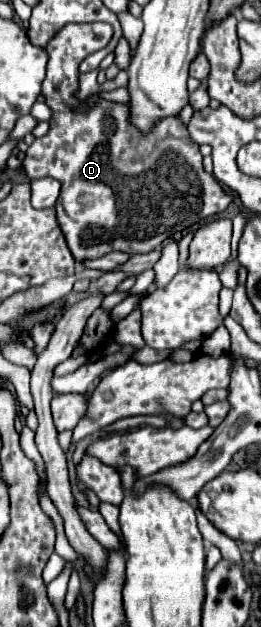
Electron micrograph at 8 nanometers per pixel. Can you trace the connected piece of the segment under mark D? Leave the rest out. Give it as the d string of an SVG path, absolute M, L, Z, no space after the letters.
M108 23L64 25L48 41L46 53L50 59L46 79L42 83L42 95L46 105L52 109L50 131L44 137L34 139L22 161L22 169L30 181L52 177L62 183L62 191L54 209L76 263L82 259L96 259L110 251L124 251L128 255L154 251L174 233L218 215L230 205L230 197L224 193L220 183L204 171L200 147L198 143L192 143L188 127L180 117L160 119L160 123L156 123L148 135L140 135L140 131L132 131L132 123L128 123L128 105L102 99L100 95L90 95L86 99L76 97L78 65L88 53L98 51L98 47L104 47L108 41Z

